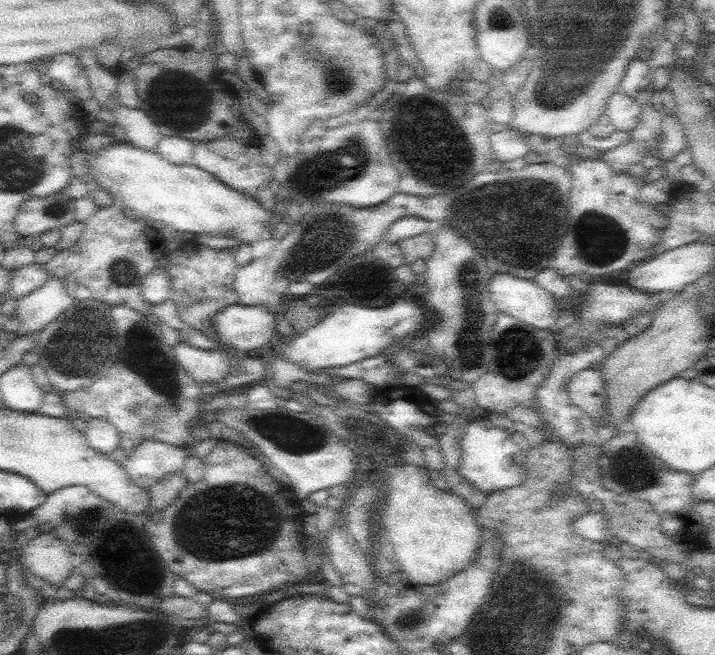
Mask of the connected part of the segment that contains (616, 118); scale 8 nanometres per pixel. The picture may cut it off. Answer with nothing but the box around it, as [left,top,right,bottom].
[606,88,641,131]

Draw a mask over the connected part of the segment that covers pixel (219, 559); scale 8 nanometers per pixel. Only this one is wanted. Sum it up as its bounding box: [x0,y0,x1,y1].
[146,441,315,598]

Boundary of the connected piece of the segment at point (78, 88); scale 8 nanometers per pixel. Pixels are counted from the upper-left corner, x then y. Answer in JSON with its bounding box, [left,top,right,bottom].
[45,55,93,103]

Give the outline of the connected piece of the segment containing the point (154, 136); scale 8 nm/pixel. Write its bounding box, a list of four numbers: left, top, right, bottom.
[113,103,163,151]

